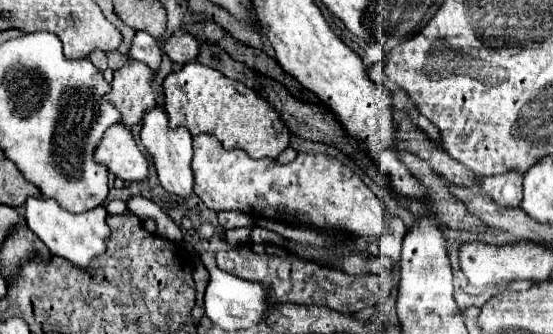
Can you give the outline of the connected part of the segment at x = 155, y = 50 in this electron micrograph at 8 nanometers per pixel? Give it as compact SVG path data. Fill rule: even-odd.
M136 32L134 42L130 46L130 52L128 52L128 58L136 60L136 62L144 62L146 66L150 66L152 72L156 72L160 68L162 52L160 52L158 42L154 38L150 38L150 34Z

